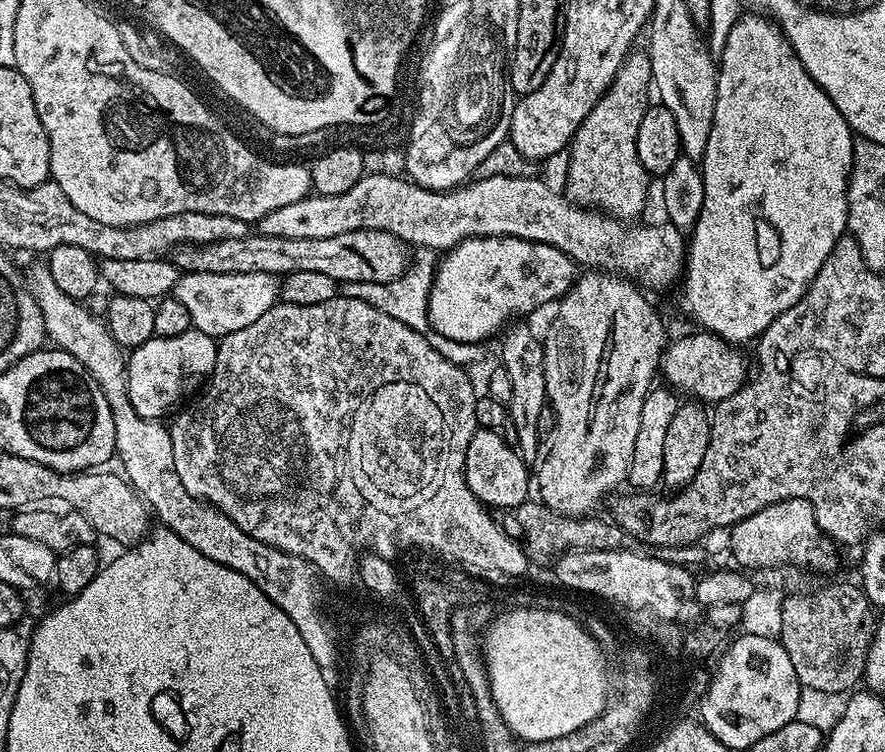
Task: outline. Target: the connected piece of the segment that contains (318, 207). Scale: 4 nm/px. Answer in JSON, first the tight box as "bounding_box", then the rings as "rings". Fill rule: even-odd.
{"bounding_box":[258,172,688,288],"rings":[[[369,172],[346,194],[322,196],[309,194],[290,206],[270,210],[258,221],[261,236],[274,238],[334,238],[334,234],[346,234],[350,230],[382,230],[394,234],[405,245],[417,244],[420,248],[455,248],[472,236],[513,236],[523,240],[533,240],[539,244],[549,244],[565,252],[577,265],[588,270],[601,270],[609,274],[619,274],[637,285],[648,288],[672,288],[681,283],[688,259],[688,244],[685,233],[667,222],[661,224],[628,223],[609,216],[607,212],[585,208],[573,204],[563,191],[555,192],[546,181],[536,176],[473,179],[459,188],[449,188],[446,192],[435,192],[412,183],[403,175],[392,176],[388,172]]]}

